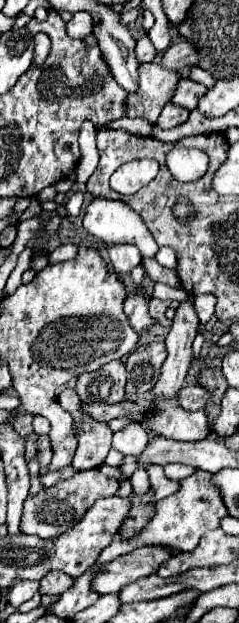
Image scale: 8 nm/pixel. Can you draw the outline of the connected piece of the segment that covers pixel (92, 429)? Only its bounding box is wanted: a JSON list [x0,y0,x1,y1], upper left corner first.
[57,388,111,471]

